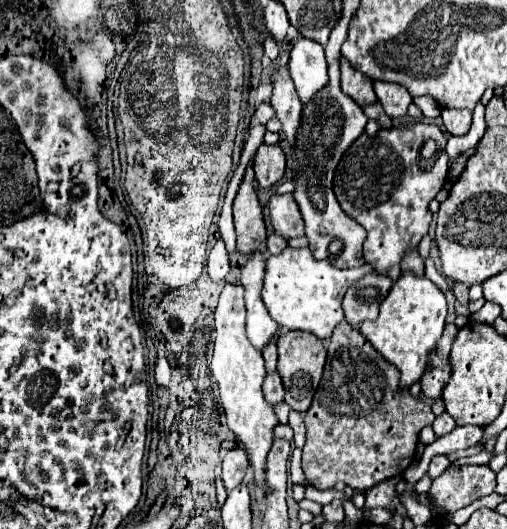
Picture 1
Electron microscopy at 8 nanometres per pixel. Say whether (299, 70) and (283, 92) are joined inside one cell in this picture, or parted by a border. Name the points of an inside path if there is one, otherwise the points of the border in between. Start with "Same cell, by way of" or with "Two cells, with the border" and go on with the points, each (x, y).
Two cells, with the border (287, 59), (289, 61), (289, 73), (291, 79), (294, 81), (295, 91), (297, 91), (299, 99), (304, 104)

